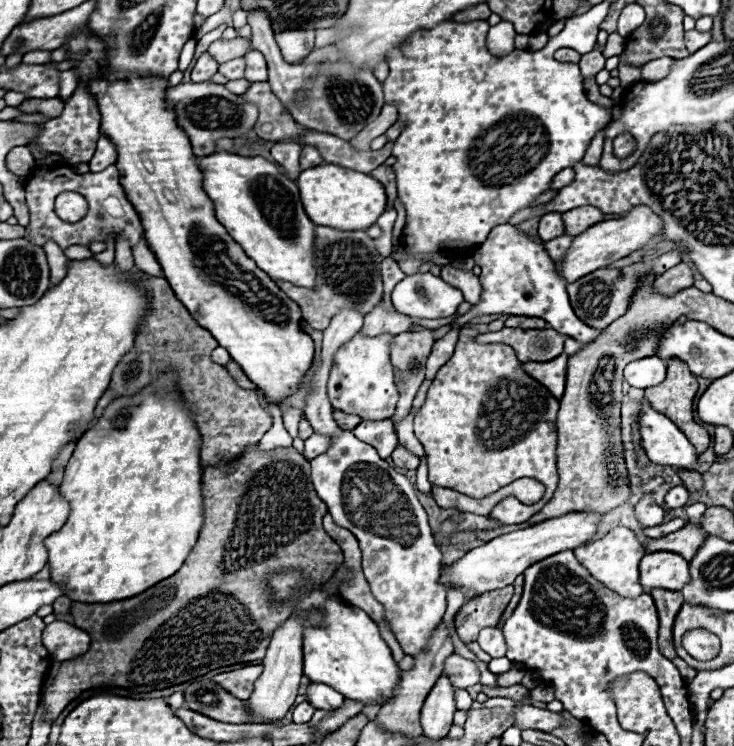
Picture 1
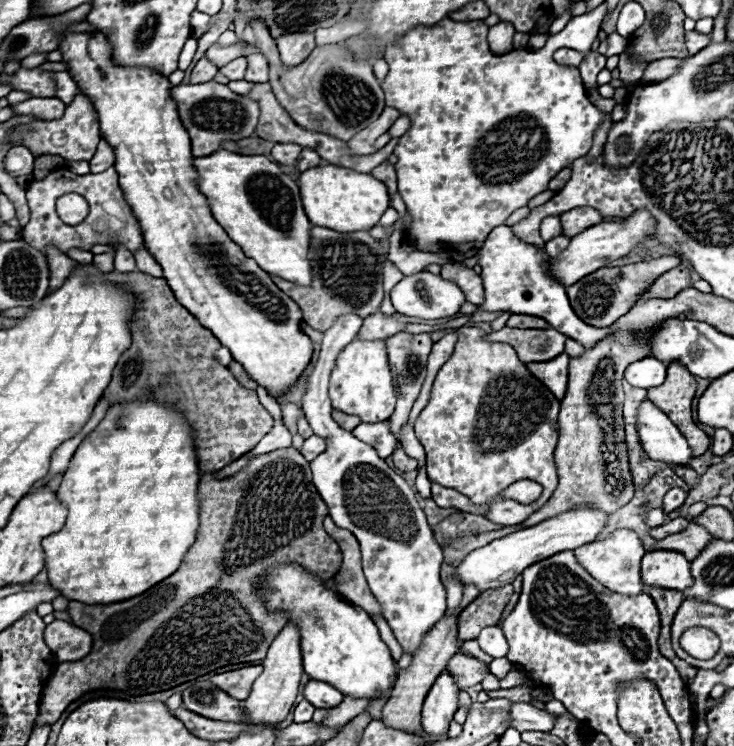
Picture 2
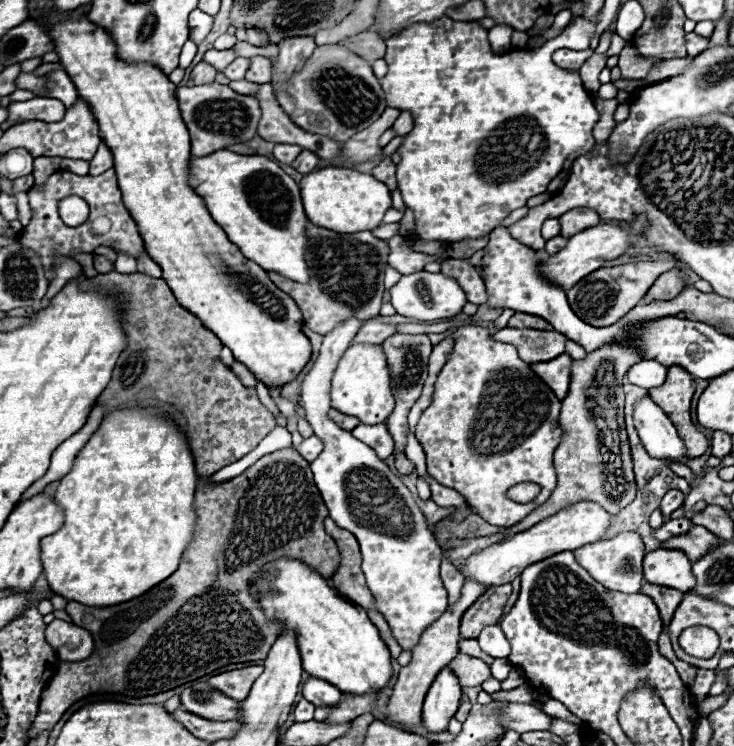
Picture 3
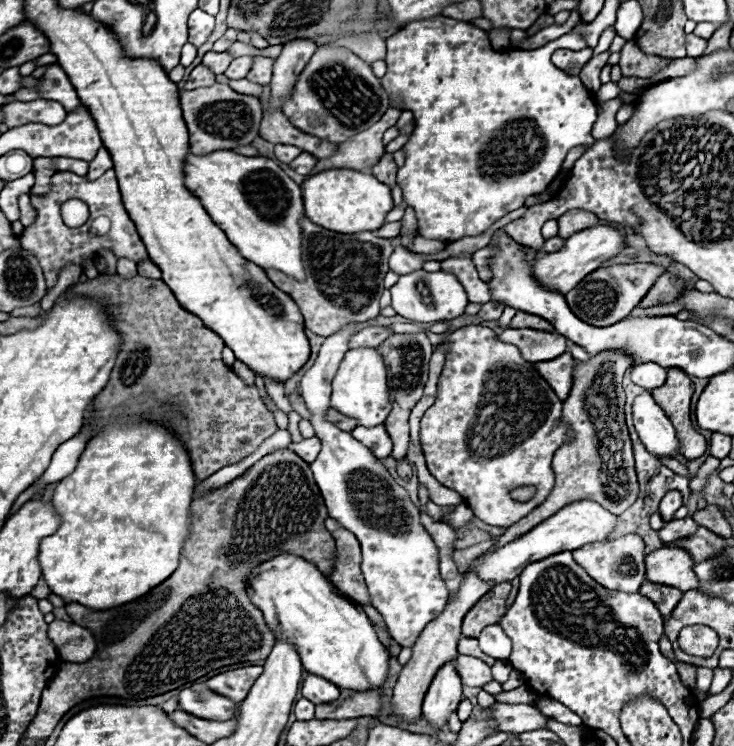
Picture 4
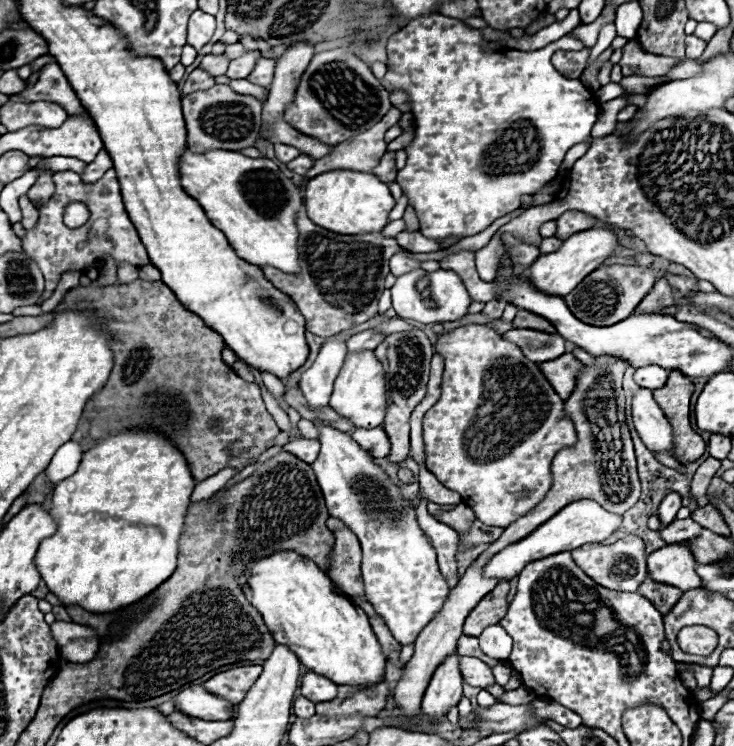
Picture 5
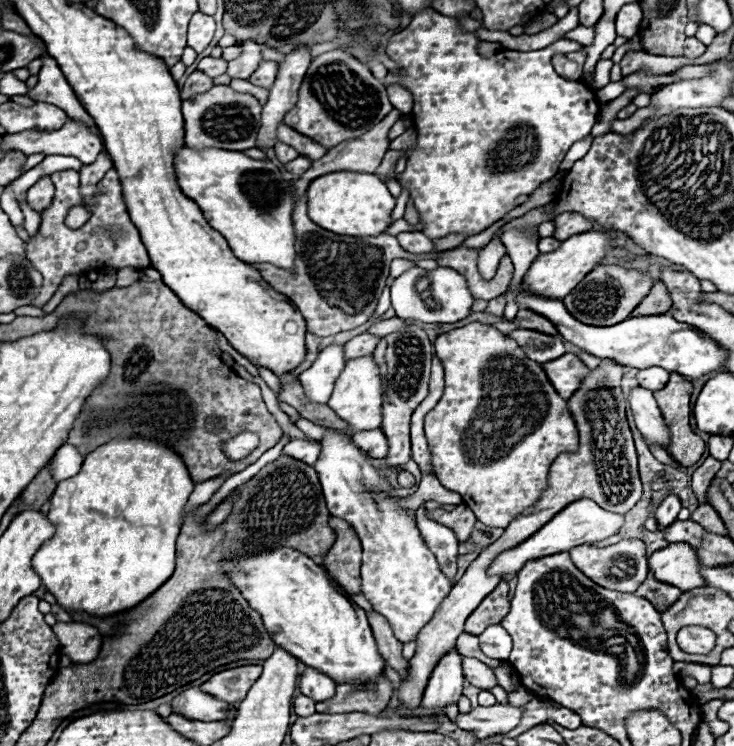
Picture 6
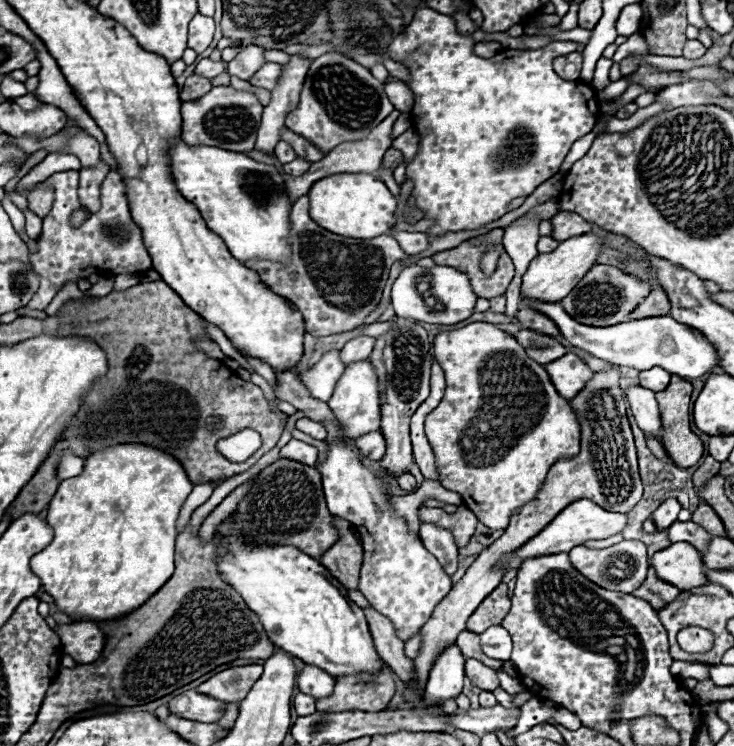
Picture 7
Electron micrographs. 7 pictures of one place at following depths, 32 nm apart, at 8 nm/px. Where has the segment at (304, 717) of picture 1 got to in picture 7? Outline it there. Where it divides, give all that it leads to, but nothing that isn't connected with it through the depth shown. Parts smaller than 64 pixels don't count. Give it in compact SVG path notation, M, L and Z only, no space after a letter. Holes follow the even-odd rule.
M296 694L296 698L294 698L294 708L296 708L296 712L298 712L298 716L310 716L310 714L314 714L316 710L314 710L314 698L312 696L306 696L306 694Z

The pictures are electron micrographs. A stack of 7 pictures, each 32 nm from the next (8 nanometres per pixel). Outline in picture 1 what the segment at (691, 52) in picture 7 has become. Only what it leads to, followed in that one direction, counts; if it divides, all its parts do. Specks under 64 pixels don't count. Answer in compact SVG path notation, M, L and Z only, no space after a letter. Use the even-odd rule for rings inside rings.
M688 30L684 34L684 42L688 52L696 52L700 50L704 44L708 44L712 40L712 32L698 32L698 30Z

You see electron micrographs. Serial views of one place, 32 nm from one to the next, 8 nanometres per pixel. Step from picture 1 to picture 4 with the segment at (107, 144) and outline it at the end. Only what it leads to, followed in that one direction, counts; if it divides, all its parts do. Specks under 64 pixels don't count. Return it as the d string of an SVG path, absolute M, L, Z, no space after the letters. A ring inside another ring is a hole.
M102 146L100 150L98 150L98 154L96 154L96 158L90 162L90 168L88 168L88 178L90 180L94 180L94 178L98 178L98 176L102 176L108 168L112 168L112 156L110 156L110 152Z

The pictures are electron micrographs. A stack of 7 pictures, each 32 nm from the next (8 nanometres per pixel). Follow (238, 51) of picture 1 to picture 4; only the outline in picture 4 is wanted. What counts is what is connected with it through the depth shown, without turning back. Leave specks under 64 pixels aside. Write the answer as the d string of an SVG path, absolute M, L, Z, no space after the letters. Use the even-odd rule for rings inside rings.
M206 52L202 62L214 72L214 74L224 74L224 70L228 68L228 64L232 62L232 56L230 52Z

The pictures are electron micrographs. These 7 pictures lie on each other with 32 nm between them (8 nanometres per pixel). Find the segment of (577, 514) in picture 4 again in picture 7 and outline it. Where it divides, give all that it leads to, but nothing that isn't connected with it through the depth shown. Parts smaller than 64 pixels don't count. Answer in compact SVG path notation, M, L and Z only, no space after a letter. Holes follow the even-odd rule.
M576 500L572 504L568 504L548 526L544 526L536 536L532 536L532 540L528 540L520 550L504 556L500 562L496 562L498 570L518 570L520 562L532 558L532 556L548 556L552 552L570 552L574 546L580 546L588 540L600 540L600 538L608 538L612 534L622 532L626 526L626 514L618 514L618 512L608 512L604 508L600 508L598 504L594 504L592 500Z

